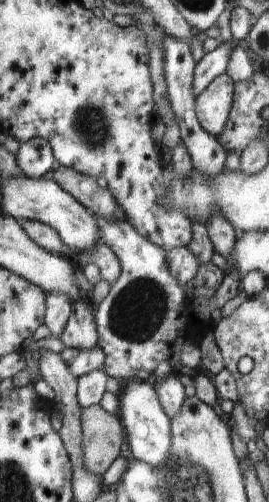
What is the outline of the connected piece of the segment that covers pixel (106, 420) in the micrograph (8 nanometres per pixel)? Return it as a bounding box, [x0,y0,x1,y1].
[82,405,125,476]

